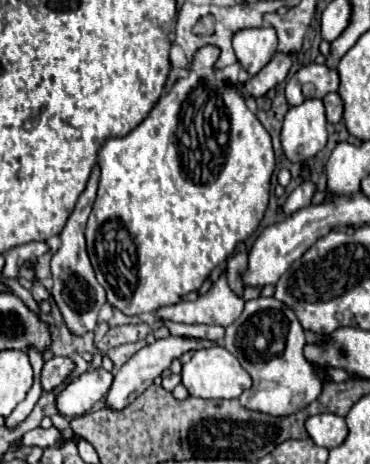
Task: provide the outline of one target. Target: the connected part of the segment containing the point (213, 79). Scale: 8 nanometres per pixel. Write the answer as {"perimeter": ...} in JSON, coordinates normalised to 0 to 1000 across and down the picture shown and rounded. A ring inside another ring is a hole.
{"perimeter":[[[584,97],[541,101],[503,144],[508,166],[476,170],[476,179],[459,188],[459,196],[422,218],[422,226],[411,231],[400,252],[368,278],[357,278],[335,295],[292,300],[265,325],[270,394],[265,394],[265,425],[254,433],[249,463],[232,485],[232,532],[238,532],[238,554],[249,563],[249,575],[259,584],[259,601],[286,623],[292,653],[308,666],[330,670],[335,679],[384,679],[400,670],[422,670],[427,662],[443,662],[443,657],[470,657],[486,649],[492,636],[541,623],[541,614],[568,593],[568,584],[616,558],[616,550],[632,541],[638,524],[659,519],[665,511],[676,511],[692,498],[692,489],[724,446],[730,381],[741,373],[741,325],[735,325],[730,291],[719,287],[708,265],[692,256],[692,248],[670,235],[643,188],[622,183],[611,170],[584,162],[589,123],[595,123],[595,106]],[[357,545],[368,550],[373,575],[357,575]]]}

